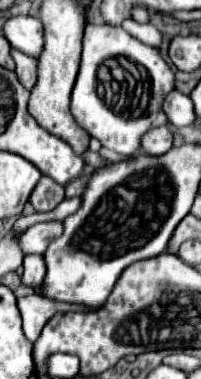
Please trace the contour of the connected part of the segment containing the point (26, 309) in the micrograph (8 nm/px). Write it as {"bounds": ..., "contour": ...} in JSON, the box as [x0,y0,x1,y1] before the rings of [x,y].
{"bounds":[18,294,82,342],"contour":[[[30,294],[30,296],[20,296],[18,298],[18,310],[22,314],[22,322],[24,322],[24,334],[30,342],[34,342],[38,338],[38,334],[42,332],[44,324],[56,314],[56,312],[82,312],[82,306],[74,306],[74,304],[64,304],[64,302],[54,302],[46,296],[40,294]]]}

